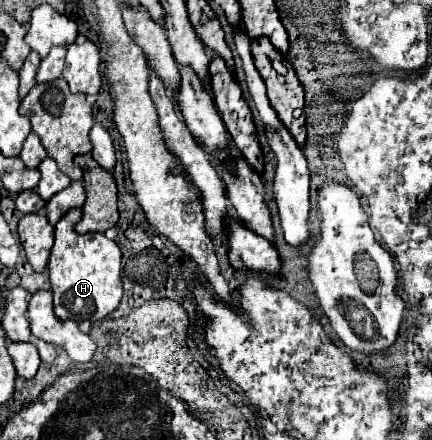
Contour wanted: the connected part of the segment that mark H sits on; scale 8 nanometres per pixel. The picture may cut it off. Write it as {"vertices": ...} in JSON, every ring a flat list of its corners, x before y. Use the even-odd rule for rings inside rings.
{"vertices":[[72,181,70,187,56,193,46,203,46,217,48,217,50,225,56,225,56,231,54,231,56,241,54,241,54,247,50,253,50,261,48,261,50,285,52,285,52,293,54,293,54,313,62,319,72,319,78,323,104,319,108,313,112,313,118,307,120,297,122,297,122,279,120,279,122,253,120,253,120,247,114,241,106,239,102,233,78,235,74,231,74,225,82,217,82,209,74,209,74,207,82,207,84,199,86,199,86,195,84,195,82,181]]}

